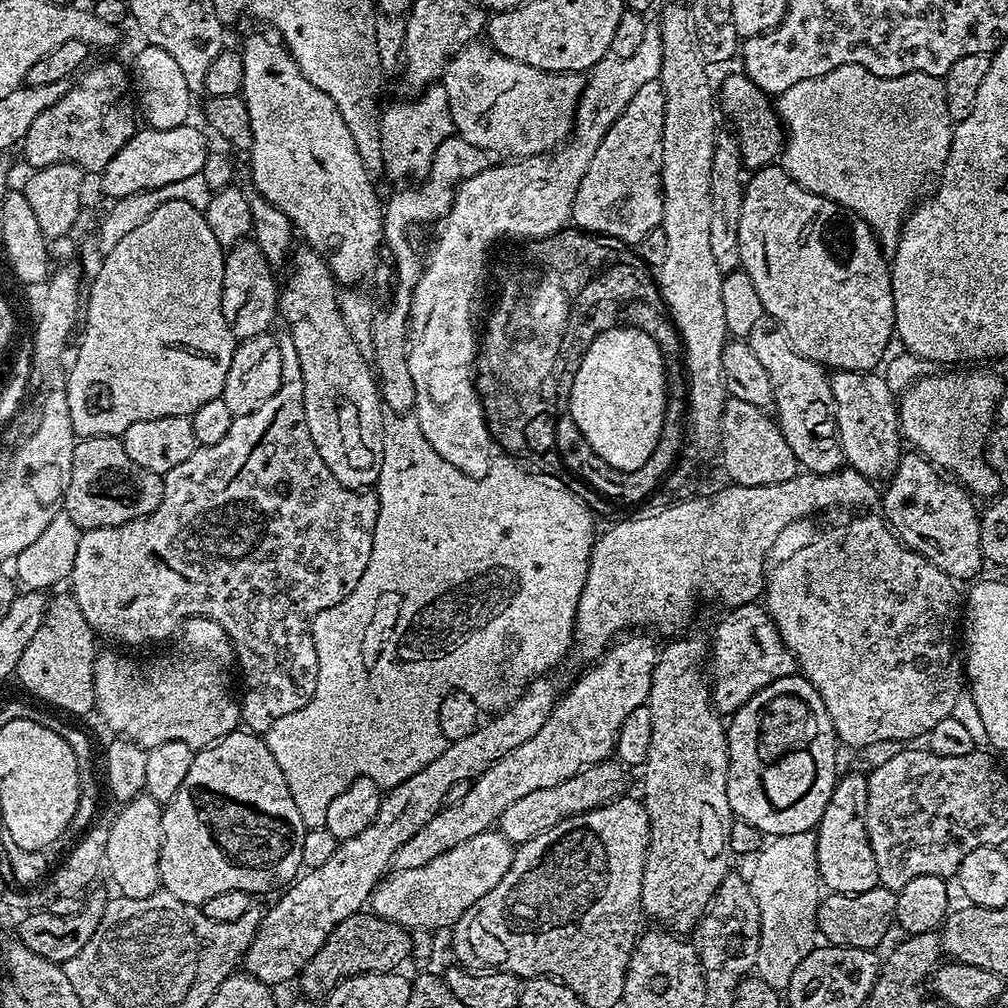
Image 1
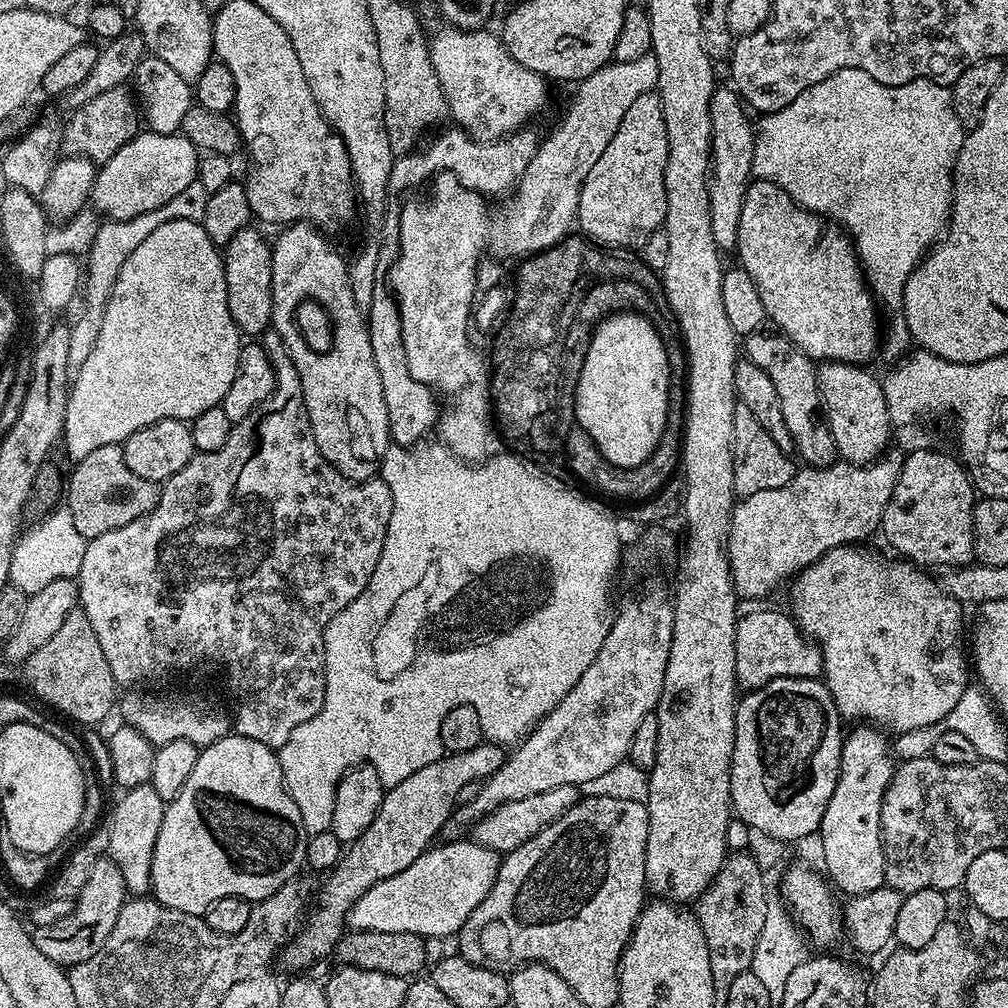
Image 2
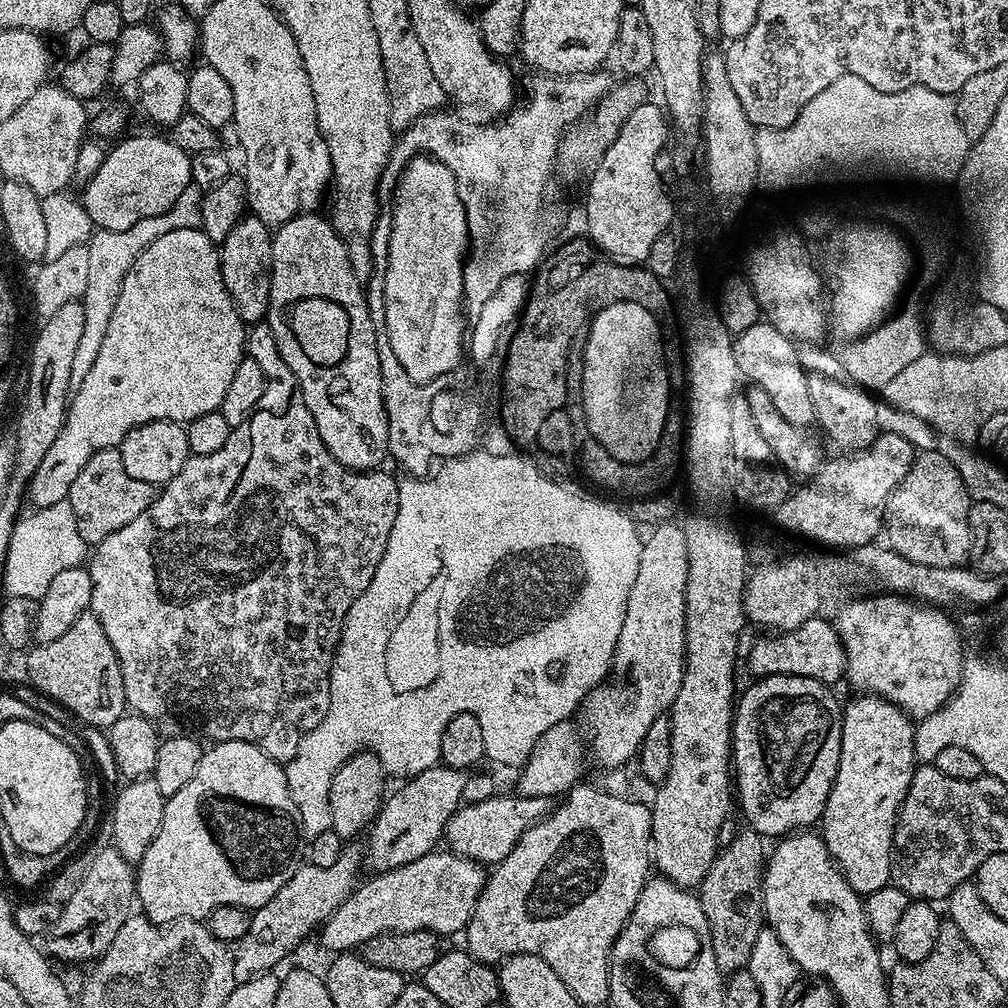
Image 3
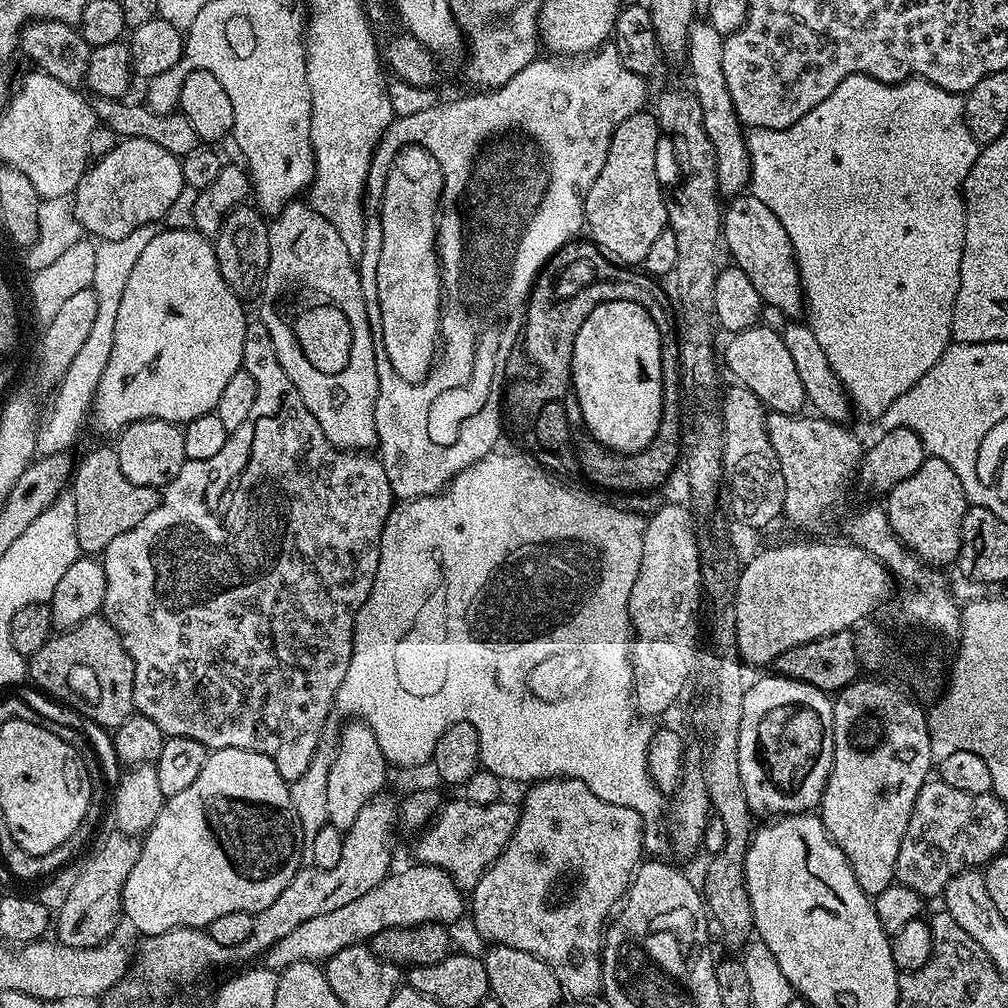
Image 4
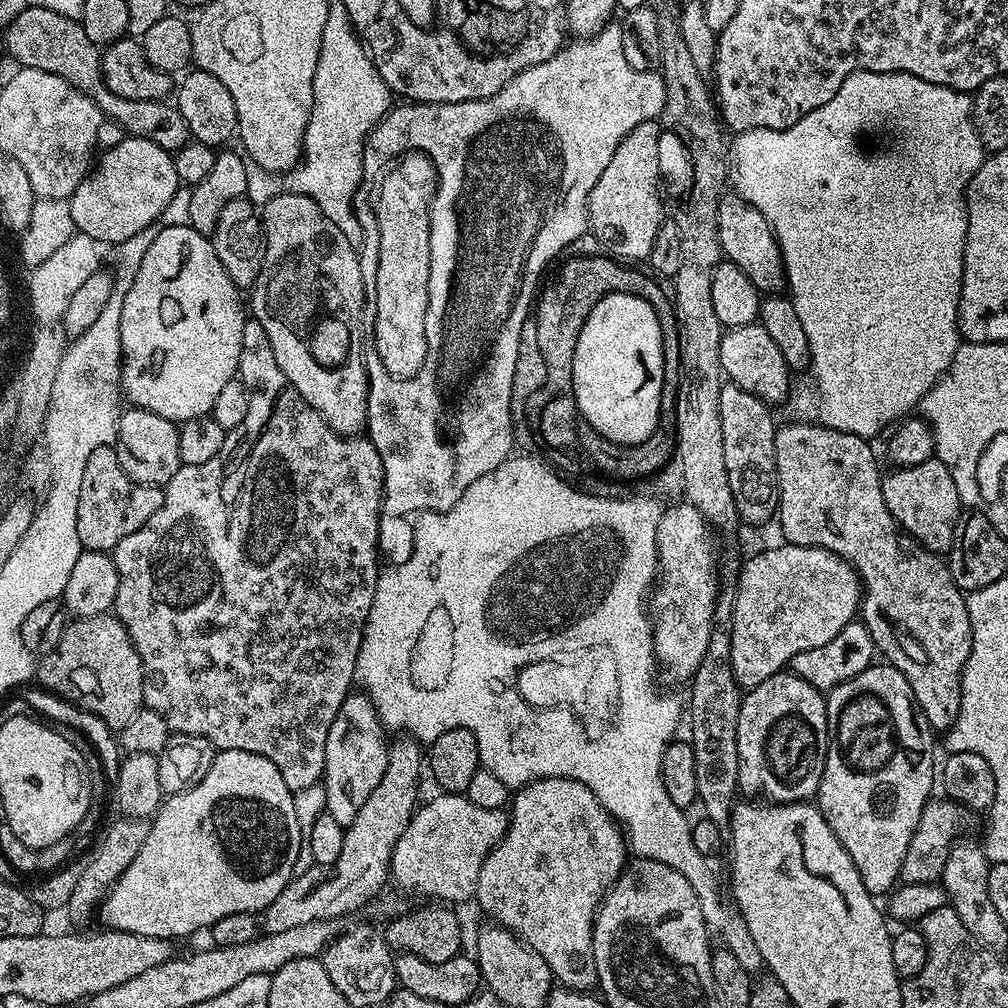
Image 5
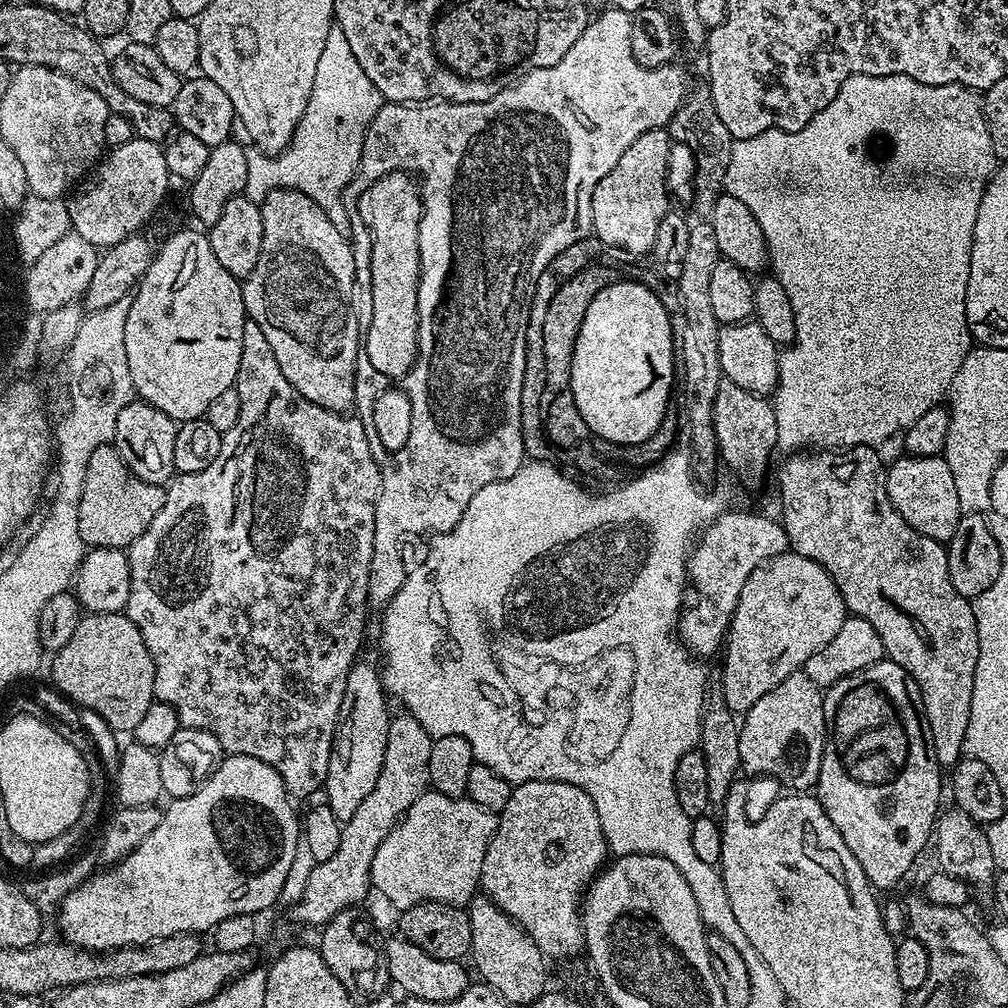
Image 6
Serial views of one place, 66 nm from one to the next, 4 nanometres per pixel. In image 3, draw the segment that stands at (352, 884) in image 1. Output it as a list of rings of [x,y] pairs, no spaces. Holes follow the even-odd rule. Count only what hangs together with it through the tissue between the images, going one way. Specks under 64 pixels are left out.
[[[437,766],[422,770],[422,774],[411,777],[396,793],[389,795],[381,803],[380,811],[376,814],[376,819],[370,825],[367,833],[368,844],[366,843],[366,864],[372,867],[373,873],[390,872],[393,868],[414,862],[422,858],[426,853],[433,851],[437,847],[436,843],[441,843],[448,823],[457,808],[462,804],[462,789],[466,786],[466,778],[469,773],[458,768],[446,768]]]

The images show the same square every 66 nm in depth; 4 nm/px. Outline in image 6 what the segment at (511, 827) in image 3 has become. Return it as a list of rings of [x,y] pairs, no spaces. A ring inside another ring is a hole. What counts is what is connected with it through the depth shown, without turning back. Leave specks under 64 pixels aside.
[[[435,790],[423,792],[418,802],[414,802],[414,806],[410,806],[408,813],[394,826],[394,830],[386,834],[386,842],[378,846],[378,854],[374,854],[372,863],[372,888],[380,891],[396,910],[426,902],[461,906],[471,904],[480,888],[482,862],[496,833],[497,819],[497,813],[487,812],[467,798],[455,800]]]

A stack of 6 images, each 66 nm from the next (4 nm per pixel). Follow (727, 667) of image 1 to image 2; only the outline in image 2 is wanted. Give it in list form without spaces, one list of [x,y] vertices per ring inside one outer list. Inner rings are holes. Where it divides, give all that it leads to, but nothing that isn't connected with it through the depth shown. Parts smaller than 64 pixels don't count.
[[[748,612],[736,621],[736,683],[741,689],[761,688],[778,678],[817,679],[824,671],[820,649],[784,612]]]

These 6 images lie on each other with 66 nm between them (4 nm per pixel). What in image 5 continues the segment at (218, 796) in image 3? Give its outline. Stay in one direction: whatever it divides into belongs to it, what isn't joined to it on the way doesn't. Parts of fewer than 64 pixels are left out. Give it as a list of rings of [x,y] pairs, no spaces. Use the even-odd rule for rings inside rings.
[[[246,750],[217,751],[214,762],[210,766],[210,770],[206,770],[206,778],[202,778],[202,782],[198,782],[190,790],[168,796],[161,803],[160,811],[149,823],[146,842],[142,846],[142,850],[138,850],[138,858],[134,858],[134,862],[130,862],[130,866],[126,866],[123,874],[108,889],[108,894],[98,909],[98,920],[104,923],[101,925],[105,929],[114,932],[129,932],[130,934],[172,940],[177,938],[176,936],[188,936],[191,932],[198,931],[199,928],[211,929],[212,924],[218,922],[218,918],[226,918],[226,914],[263,913],[264,909],[270,906],[270,902],[274,902],[274,898],[278,898],[278,894],[282,894],[284,887],[297,875],[296,863],[300,853],[301,839],[302,826],[298,822],[296,813],[296,798],[286,786],[286,782],[282,782],[282,774],[278,770],[278,766],[274,766],[274,762],[270,762],[258,754],[250,754]]]

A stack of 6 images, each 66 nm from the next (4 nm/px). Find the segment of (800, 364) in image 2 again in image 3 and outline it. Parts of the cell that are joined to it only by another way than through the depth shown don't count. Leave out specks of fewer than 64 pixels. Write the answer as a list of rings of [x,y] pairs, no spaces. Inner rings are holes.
[[[761,322],[750,326],[750,330],[739,333],[733,339],[734,358],[740,367],[741,377],[749,385],[766,390],[774,402],[778,414],[790,422],[790,426],[808,430],[816,424],[814,402],[810,402],[810,389],[806,386],[806,374],[800,365],[797,345],[782,330],[773,324]],[[811,426],[811,427],[810,427]]]

